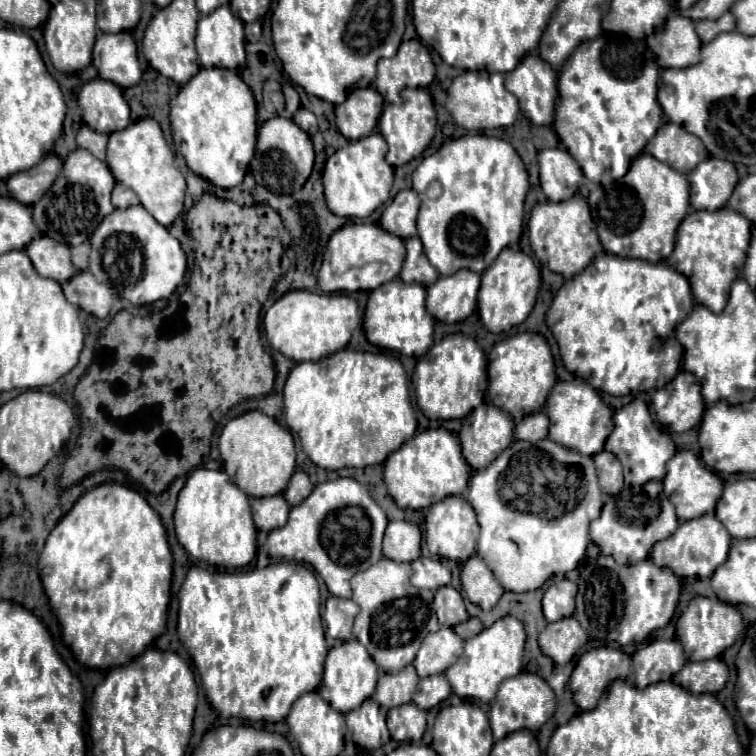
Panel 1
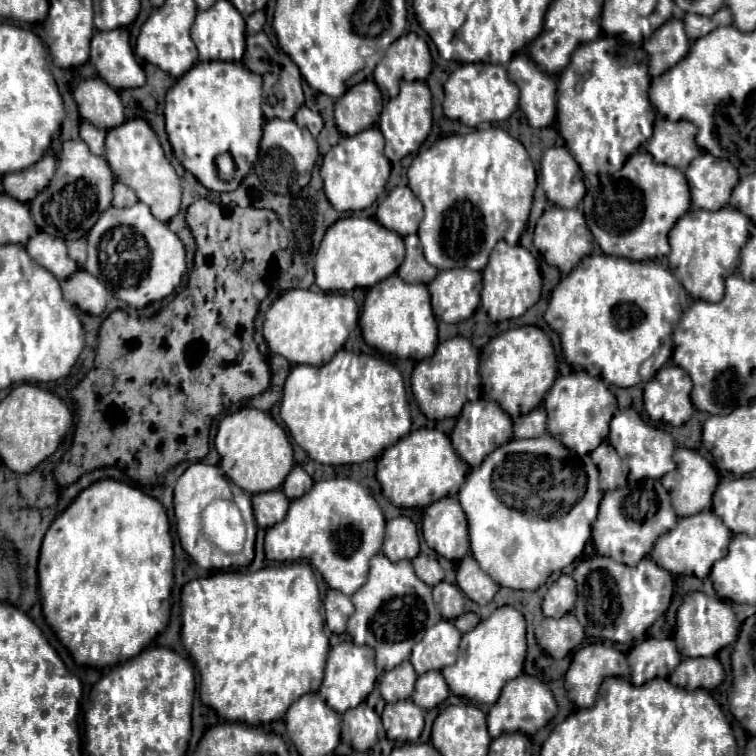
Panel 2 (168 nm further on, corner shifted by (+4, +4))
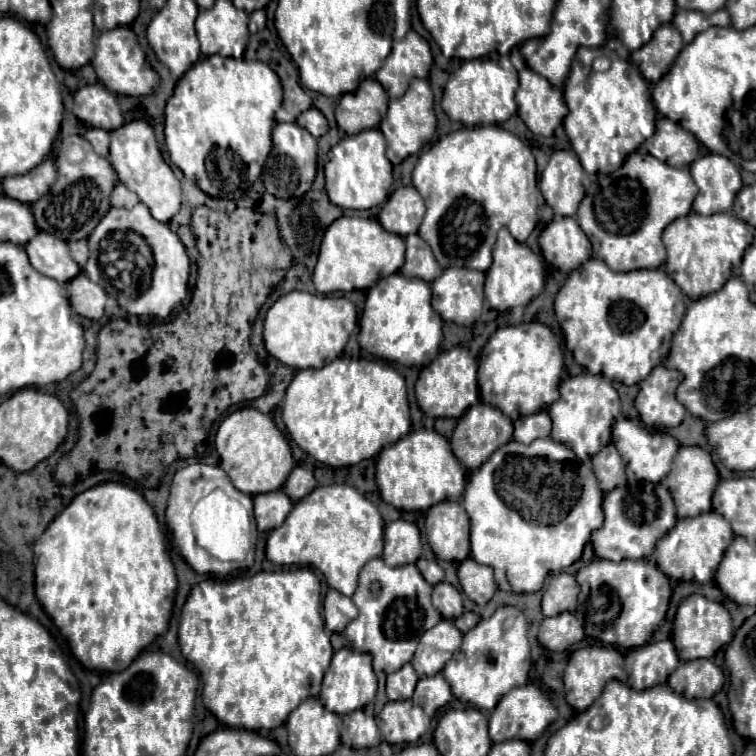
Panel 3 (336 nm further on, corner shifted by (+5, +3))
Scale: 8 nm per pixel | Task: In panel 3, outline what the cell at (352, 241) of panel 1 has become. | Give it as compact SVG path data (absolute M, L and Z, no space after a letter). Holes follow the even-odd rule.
M337 218L331 228L327 228L319 260L313 272L313 284L321 294L329 292L351 292L367 290L375 286L383 276L399 272L405 260L405 240L401 236L391 236L383 232L381 224L375 218Z

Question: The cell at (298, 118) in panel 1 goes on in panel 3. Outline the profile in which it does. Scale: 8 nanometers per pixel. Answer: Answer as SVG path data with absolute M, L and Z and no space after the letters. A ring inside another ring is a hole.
M309 108L309 110L305 110L305 112L297 118L297 124L303 126L303 128L307 128L315 138L323 136L323 134L329 130L329 128L327 128L327 120L325 120L325 116L323 116L317 108Z

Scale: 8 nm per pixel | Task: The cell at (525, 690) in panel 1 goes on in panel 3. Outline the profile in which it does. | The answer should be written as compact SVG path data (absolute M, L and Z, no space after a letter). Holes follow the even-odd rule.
M525 684L525 686L513 688L499 700L499 704L495 706L489 718L489 736L493 742L503 742L503 740L513 740L513 738L533 742L555 720L557 720L557 708L553 706L553 702L541 692L539 686Z

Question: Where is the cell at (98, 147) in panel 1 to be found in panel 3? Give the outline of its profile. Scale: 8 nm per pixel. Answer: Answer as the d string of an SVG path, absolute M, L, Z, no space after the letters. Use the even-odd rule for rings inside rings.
M89 128L85 132L85 138L89 140L89 144L93 146L93 150L99 154L99 156L107 156L109 154L109 132L103 132L99 128Z

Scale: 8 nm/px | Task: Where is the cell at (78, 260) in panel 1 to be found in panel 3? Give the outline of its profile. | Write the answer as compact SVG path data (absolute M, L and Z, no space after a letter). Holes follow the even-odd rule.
M77 240L75 244L69 244L69 250L71 250L71 258L83 268L85 262L87 262L87 256L89 256L87 240Z

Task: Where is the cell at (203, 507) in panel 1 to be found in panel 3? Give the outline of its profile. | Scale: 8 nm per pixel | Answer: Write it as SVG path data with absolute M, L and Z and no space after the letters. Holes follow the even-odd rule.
M201 462L191 464L191 466L185 466L185 468L177 470L175 476L173 476L173 482L171 482L171 494L169 494L169 504L167 504L167 526L169 526L171 534L173 534L173 544L175 544L175 548L181 552L181 556L187 560L187 564L189 564L195 572L199 572L199 574L229 574L231 570L247 568L247 566L253 564L251 560L249 560L249 562L219 562L217 558L213 558L207 550L203 550L203 548L197 546L197 542L195 542L195 534L193 534L193 528L191 528L191 510L193 510L193 506L195 506L203 496L207 496L209 492L213 492L213 490L217 490L217 488L223 488L225 492L231 488L231 492L233 492L231 496L233 496L233 498L235 498L235 494L241 494L241 504L243 504L247 510L253 510L251 496L239 492L239 490L231 484L229 476L223 472L223 468L219 468L219 466L209 466L209 464L201 464Z

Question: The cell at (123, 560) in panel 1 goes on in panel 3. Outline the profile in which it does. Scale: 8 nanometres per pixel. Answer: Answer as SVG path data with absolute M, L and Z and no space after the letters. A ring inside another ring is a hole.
M105 482L105 484L97 484L85 492L81 492L79 496L75 496L71 500L71 504L49 524L49 528L41 534L41 538L33 545L35 560L35 594L37 600L43 604L45 612L53 618L55 626L61 630L61 634L67 638L71 652L75 654L75 658L89 670L97 670L100 672L121 672L123 668L127 668L131 664L131 660L135 660L135 656L140 654L161 634L167 632L169 626L169 618L171 618L171 608L173 602L167 602L177 588L177 578L175 578L175 568L171 564L169 552L167 552L167 540L165 534L161 530L161 524L153 512L153 508L147 504L147 500L131 490L129 486L123 486L119 482Z

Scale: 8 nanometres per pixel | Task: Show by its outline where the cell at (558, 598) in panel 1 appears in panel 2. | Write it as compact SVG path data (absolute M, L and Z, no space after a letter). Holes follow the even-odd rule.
M560 575L546 591L542 611L546 617L560 617L574 609L576 603L576 581L570 575Z

